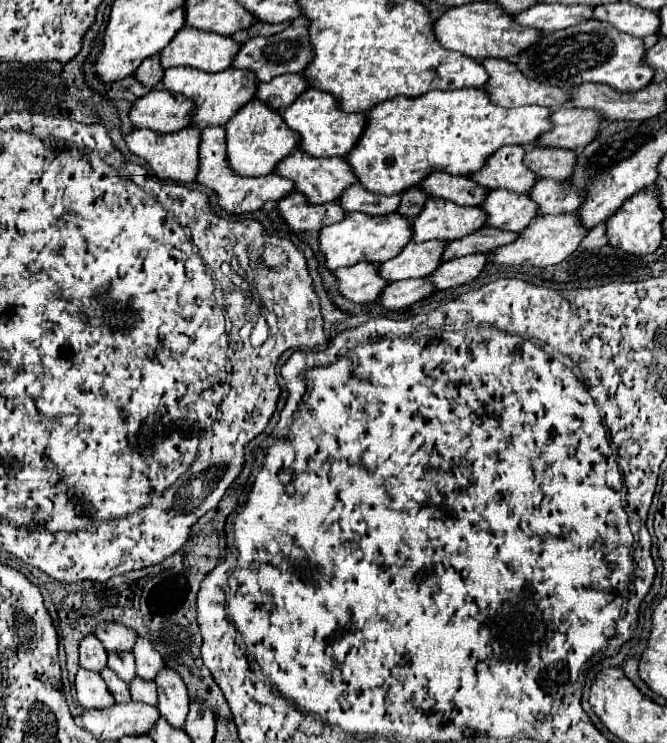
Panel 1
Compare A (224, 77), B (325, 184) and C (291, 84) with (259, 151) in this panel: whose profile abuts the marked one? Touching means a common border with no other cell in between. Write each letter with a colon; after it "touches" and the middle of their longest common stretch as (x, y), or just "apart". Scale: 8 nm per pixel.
A: touches (238, 109)
B: touches (284, 157)
C: touches (267, 104)

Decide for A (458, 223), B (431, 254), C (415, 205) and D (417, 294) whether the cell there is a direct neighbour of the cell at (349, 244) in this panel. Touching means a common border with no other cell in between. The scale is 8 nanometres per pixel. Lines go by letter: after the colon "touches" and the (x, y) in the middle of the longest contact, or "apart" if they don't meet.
A: touches (410, 230)
B: touches (396, 255)
C: touches (403, 215)
D: apart

